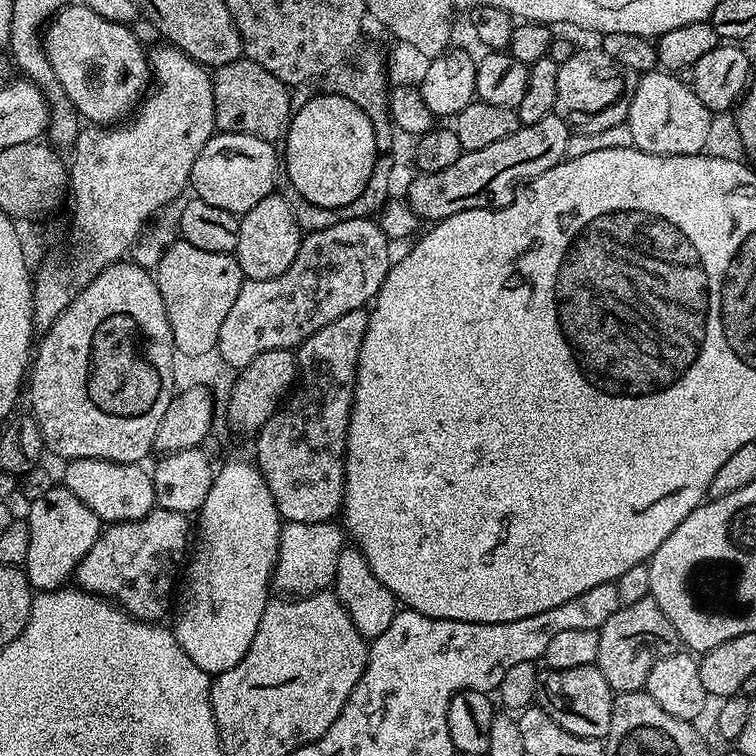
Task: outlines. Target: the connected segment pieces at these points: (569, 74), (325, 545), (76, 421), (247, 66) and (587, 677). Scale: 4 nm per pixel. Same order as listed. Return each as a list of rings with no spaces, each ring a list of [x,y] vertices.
[[[576,50],[558,70],[555,115],[561,116],[569,129],[577,133],[598,134],[598,130],[610,130],[610,126],[627,121],[637,79],[637,73],[626,70],[626,66],[614,62],[604,52]]]
[[[294,522],[293,524],[285,523],[280,529],[280,549],[278,550],[278,558],[276,559],[276,570],[274,573],[274,584],[278,589],[281,588],[281,593],[295,594],[297,597],[308,596],[311,592],[323,592],[333,587],[336,579],[336,567],[338,566],[338,554],[346,547],[346,536],[342,531],[341,525],[336,522],[326,524],[311,524],[310,522]]]
[[[125,258],[106,266],[39,337],[30,364],[26,400],[28,396],[32,403],[30,414],[38,422],[45,449],[61,456],[61,461],[78,458],[102,458],[123,464],[147,461],[148,452],[153,451],[154,434],[158,434],[158,422],[162,422],[162,414],[166,414],[166,406],[172,401],[174,349],[170,318],[155,275],[130,261]]]
[[[241,58],[215,69],[212,89],[214,118],[219,131],[250,134],[254,138],[273,142],[283,141],[294,111],[292,94],[289,85],[274,78],[270,70],[262,70],[262,66],[254,61]]]
[[[587,664],[586,666],[574,666],[573,668],[548,668],[540,672],[538,678],[538,686],[536,687],[536,695],[538,697],[539,707],[546,710],[546,714],[550,714],[550,718],[554,718],[554,722],[558,722],[558,726],[562,726],[562,730],[570,730],[570,734],[581,736],[582,738],[594,738],[599,740],[607,737],[610,730],[610,718],[612,717],[612,697],[614,695],[611,686],[606,682],[606,678],[602,678],[602,670],[597,668],[595,664]]]

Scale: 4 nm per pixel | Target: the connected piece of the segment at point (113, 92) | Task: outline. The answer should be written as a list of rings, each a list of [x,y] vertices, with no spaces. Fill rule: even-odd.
[[[68,2],[43,29],[43,46],[50,66],[72,107],[84,120],[88,119],[85,121],[89,125],[121,123],[149,91],[150,56],[132,30],[127,24],[102,18],[84,2]]]

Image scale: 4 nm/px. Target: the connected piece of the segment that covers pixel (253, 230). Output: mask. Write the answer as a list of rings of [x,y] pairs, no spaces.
[[[273,194],[262,198],[258,206],[240,216],[238,230],[238,246],[235,250],[236,261],[242,274],[250,280],[278,278],[294,262],[294,254],[298,254],[298,246],[302,239],[302,229],[294,218],[292,208],[286,198]]]

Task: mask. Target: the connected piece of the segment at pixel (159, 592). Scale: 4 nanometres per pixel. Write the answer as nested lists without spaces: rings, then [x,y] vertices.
[[[157,506],[146,518],[109,523],[76,568],[75,583],[85,592],[115,602],[136,620],[163,621],[167,612],[169,615],[178,577],[190,552],[188,520],[183,512]]]

